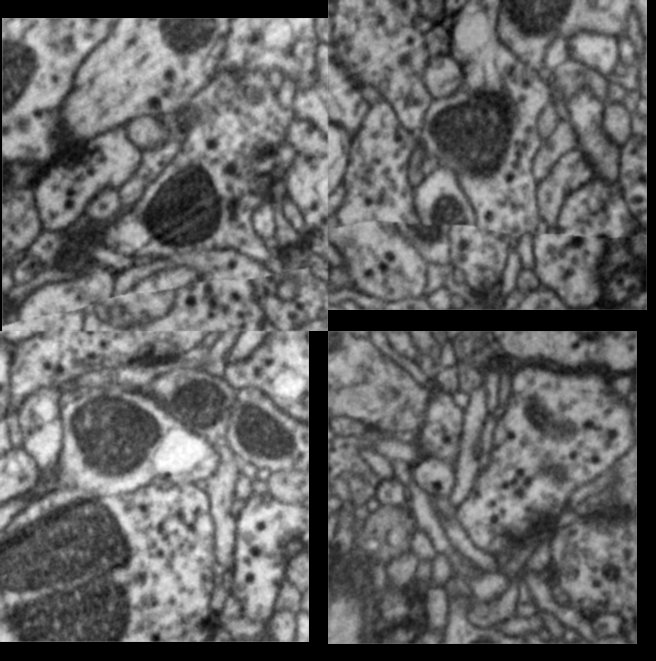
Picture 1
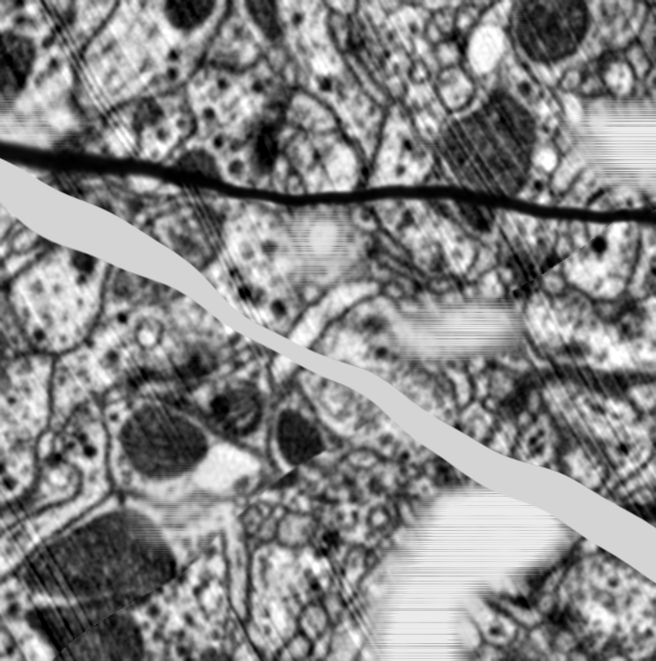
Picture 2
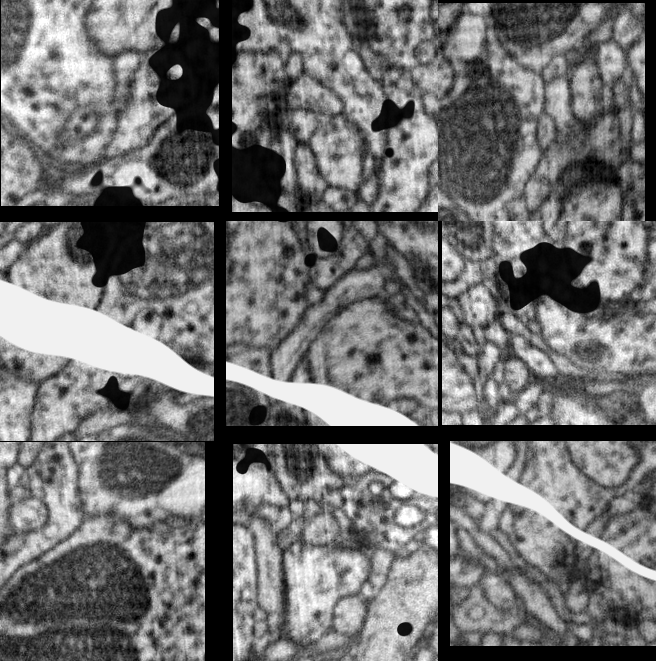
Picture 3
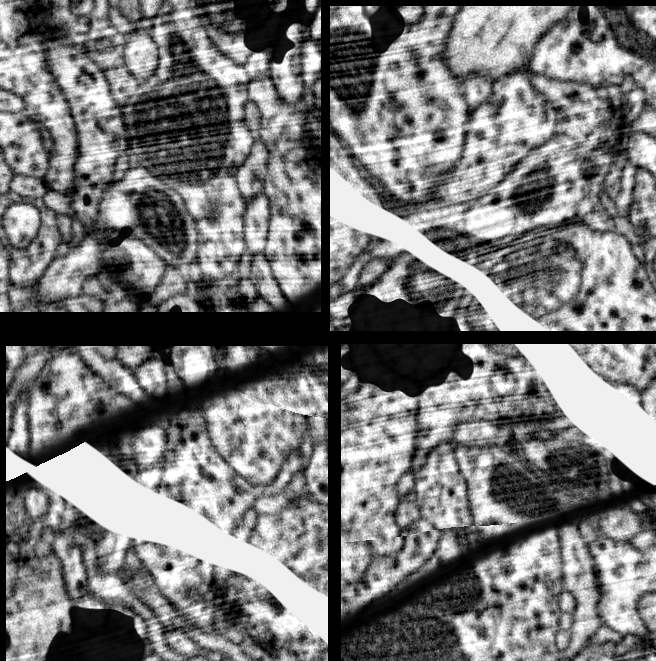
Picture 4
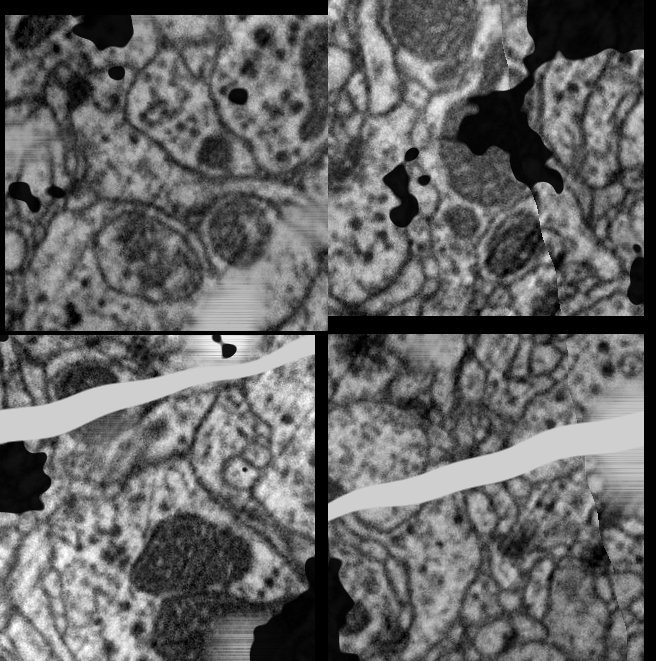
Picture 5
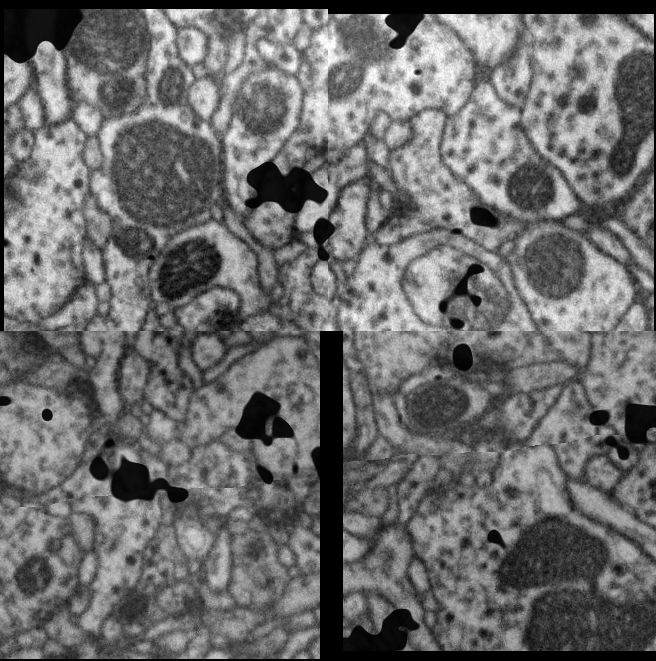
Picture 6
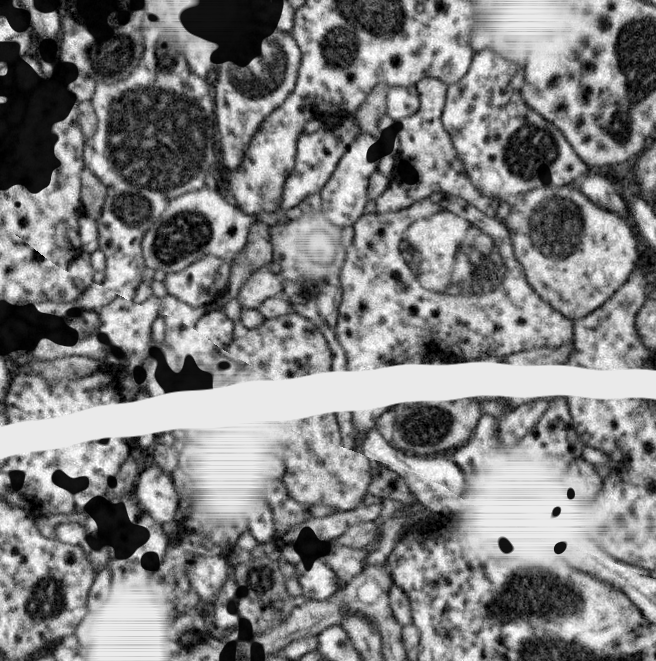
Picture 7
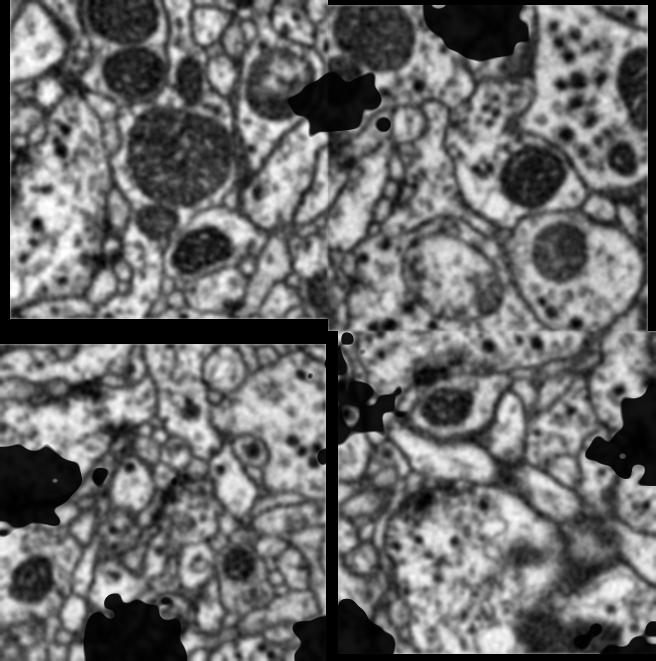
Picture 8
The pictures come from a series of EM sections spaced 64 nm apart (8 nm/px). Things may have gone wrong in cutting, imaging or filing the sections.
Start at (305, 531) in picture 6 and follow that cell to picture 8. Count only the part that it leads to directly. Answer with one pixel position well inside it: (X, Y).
(291, 564)

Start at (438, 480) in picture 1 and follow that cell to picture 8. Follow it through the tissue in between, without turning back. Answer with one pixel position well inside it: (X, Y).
(131, 490)

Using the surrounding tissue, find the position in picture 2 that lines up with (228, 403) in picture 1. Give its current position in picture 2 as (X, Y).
(270, 413)

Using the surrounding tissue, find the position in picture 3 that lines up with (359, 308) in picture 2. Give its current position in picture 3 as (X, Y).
(355, 304)

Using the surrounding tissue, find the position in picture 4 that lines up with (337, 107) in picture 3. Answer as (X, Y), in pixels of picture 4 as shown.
(16, 103)

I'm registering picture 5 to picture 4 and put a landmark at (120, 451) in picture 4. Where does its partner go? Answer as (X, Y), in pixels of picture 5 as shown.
(516, 524)

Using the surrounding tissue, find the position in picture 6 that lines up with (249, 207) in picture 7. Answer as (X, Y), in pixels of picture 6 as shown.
(253, 241)

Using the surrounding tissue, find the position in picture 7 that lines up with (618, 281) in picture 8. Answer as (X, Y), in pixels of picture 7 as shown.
(613, 256)

